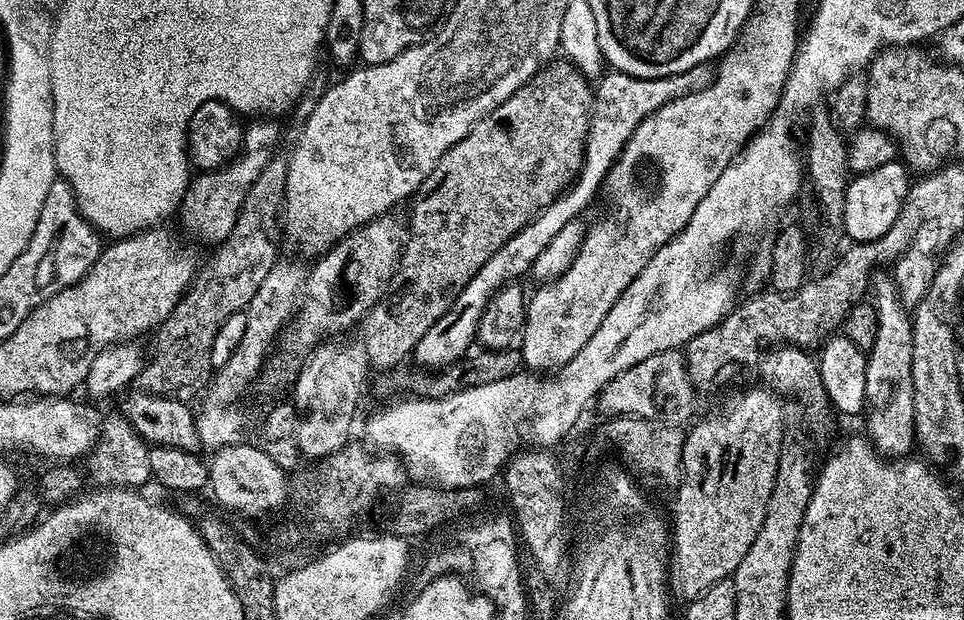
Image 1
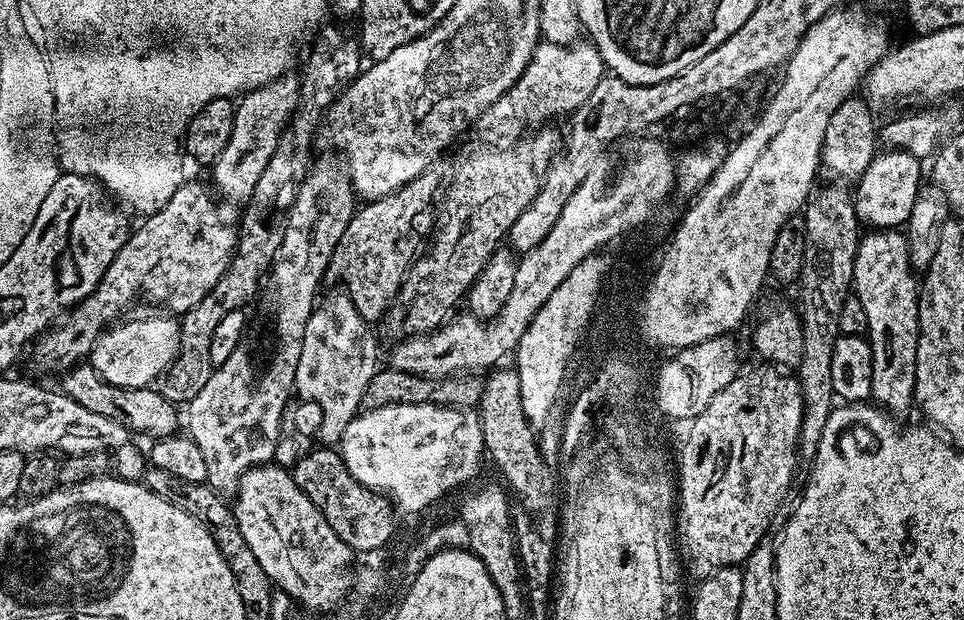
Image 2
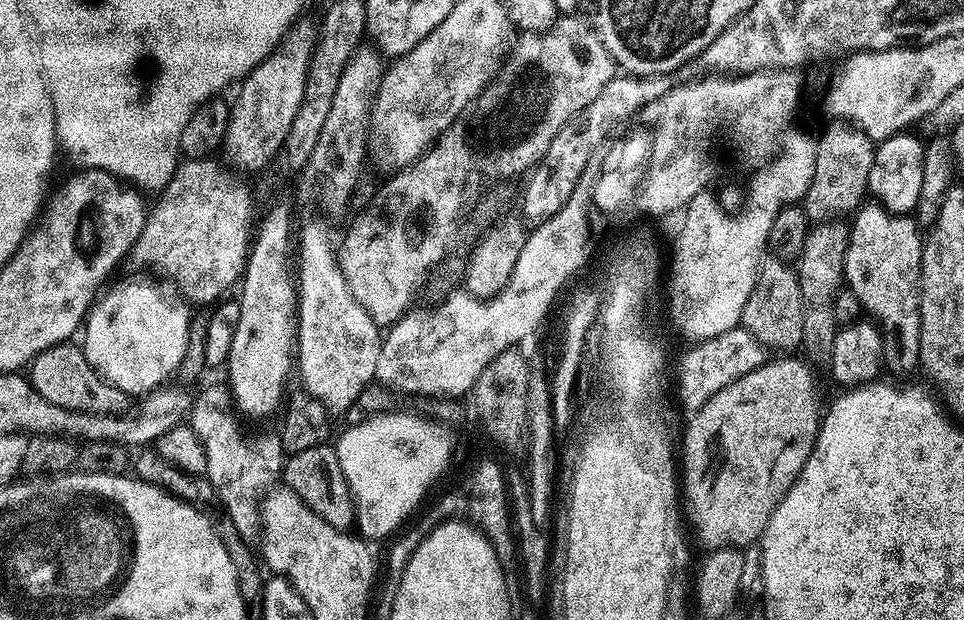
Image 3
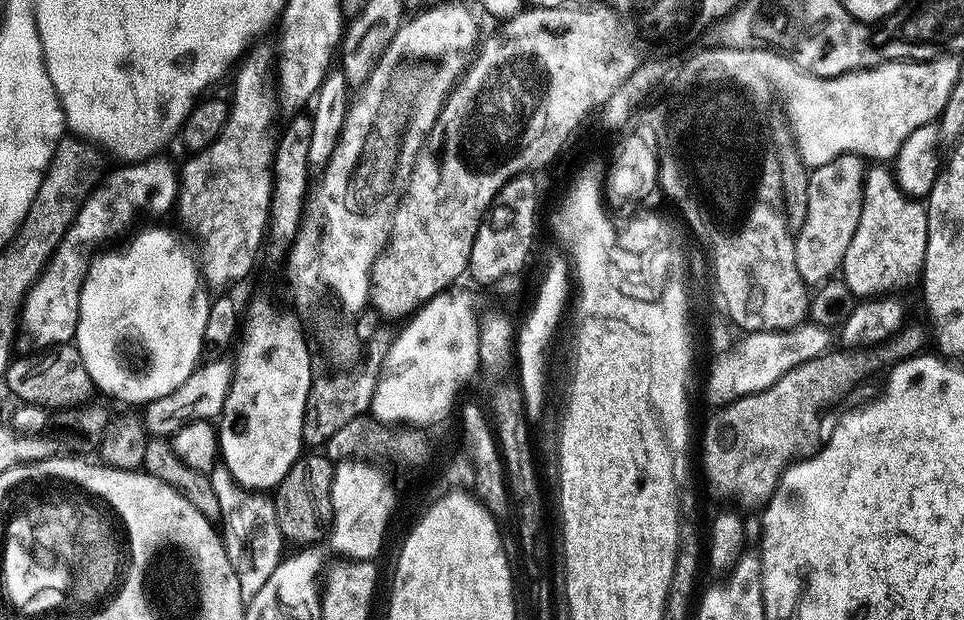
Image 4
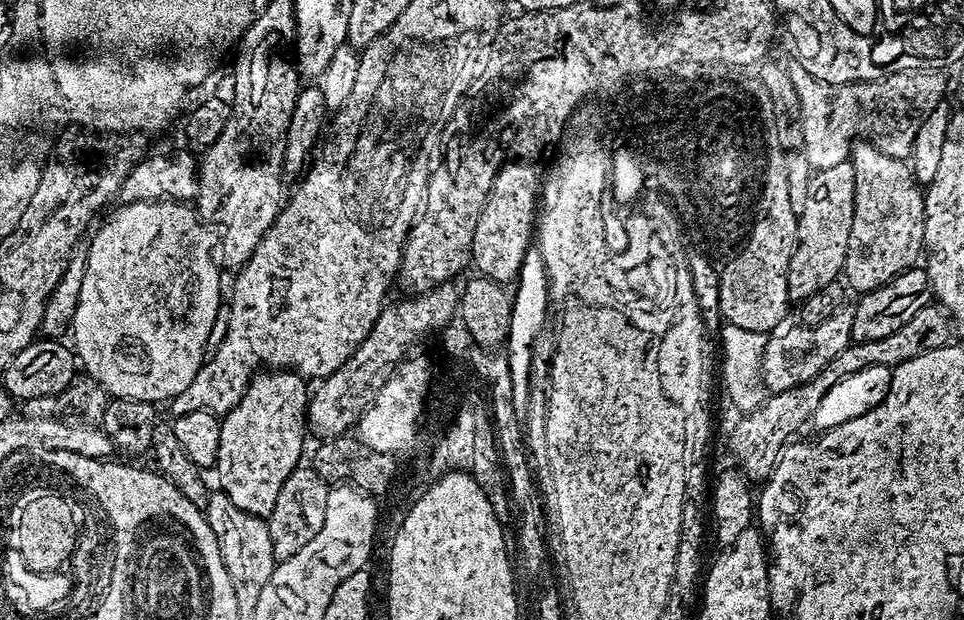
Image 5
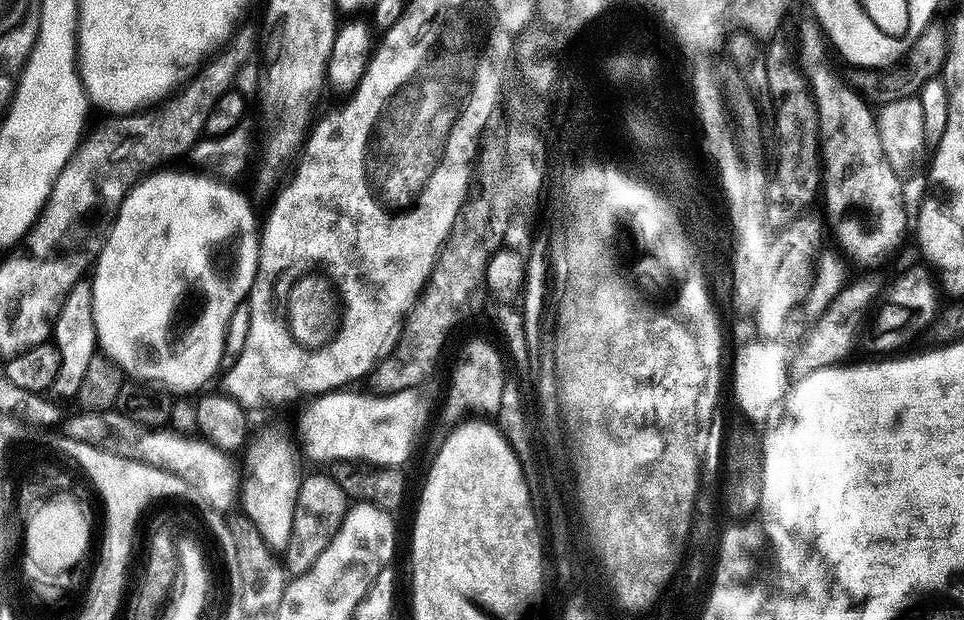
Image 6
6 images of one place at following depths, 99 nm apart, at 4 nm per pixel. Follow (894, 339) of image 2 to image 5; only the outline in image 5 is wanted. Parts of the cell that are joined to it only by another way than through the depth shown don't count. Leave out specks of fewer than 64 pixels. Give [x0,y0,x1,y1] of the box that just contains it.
[843,143,925,294]

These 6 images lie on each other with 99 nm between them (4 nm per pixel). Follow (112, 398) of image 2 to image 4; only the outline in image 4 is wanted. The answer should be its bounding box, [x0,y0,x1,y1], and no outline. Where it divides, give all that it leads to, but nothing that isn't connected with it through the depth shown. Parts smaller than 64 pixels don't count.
[4,343,95,410]

